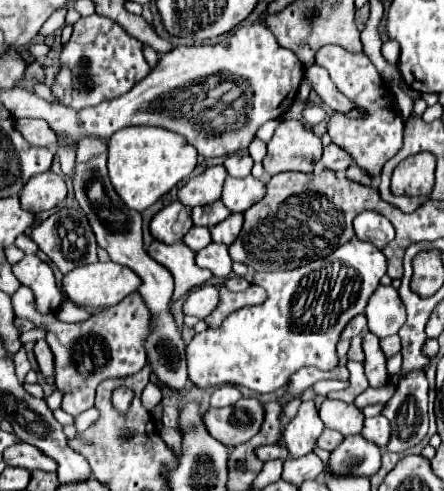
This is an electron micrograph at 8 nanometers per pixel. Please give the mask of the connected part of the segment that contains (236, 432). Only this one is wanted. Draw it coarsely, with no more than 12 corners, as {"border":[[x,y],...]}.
{"border":[[241,398],[209,408],[203,422],[213,438],[231,448],[259,432],[263,406]]}

